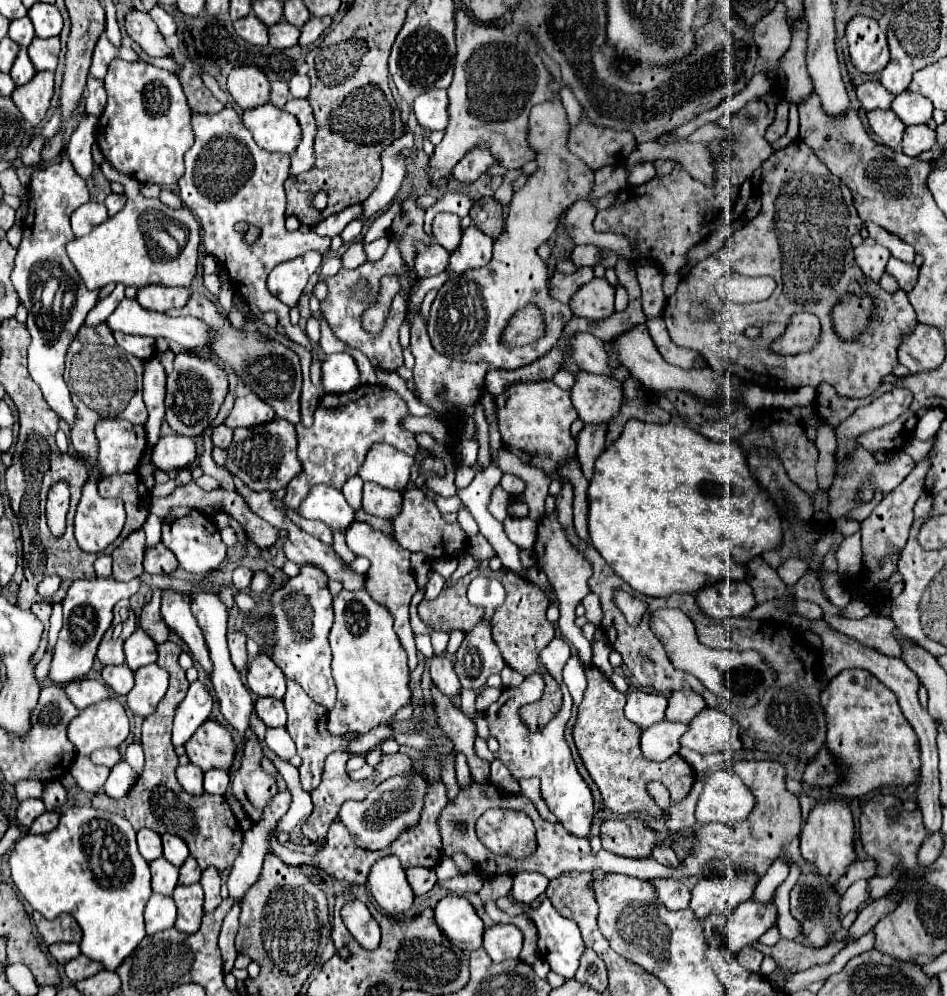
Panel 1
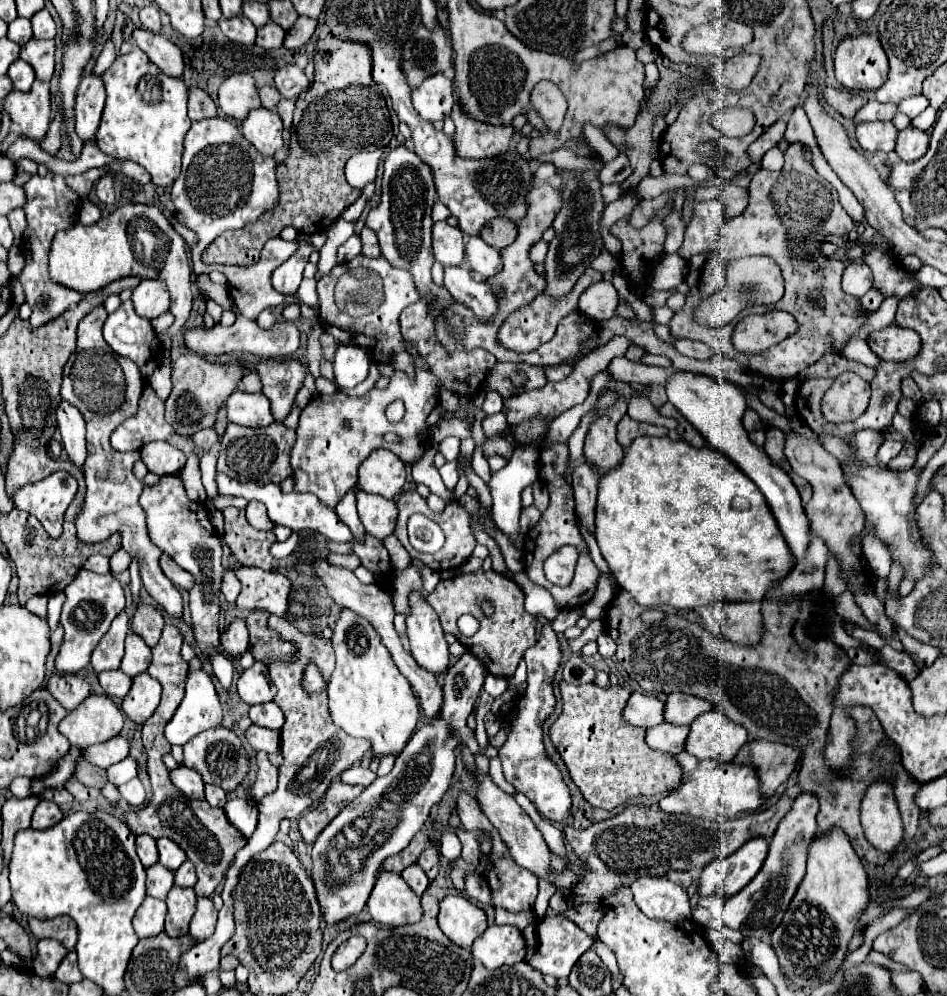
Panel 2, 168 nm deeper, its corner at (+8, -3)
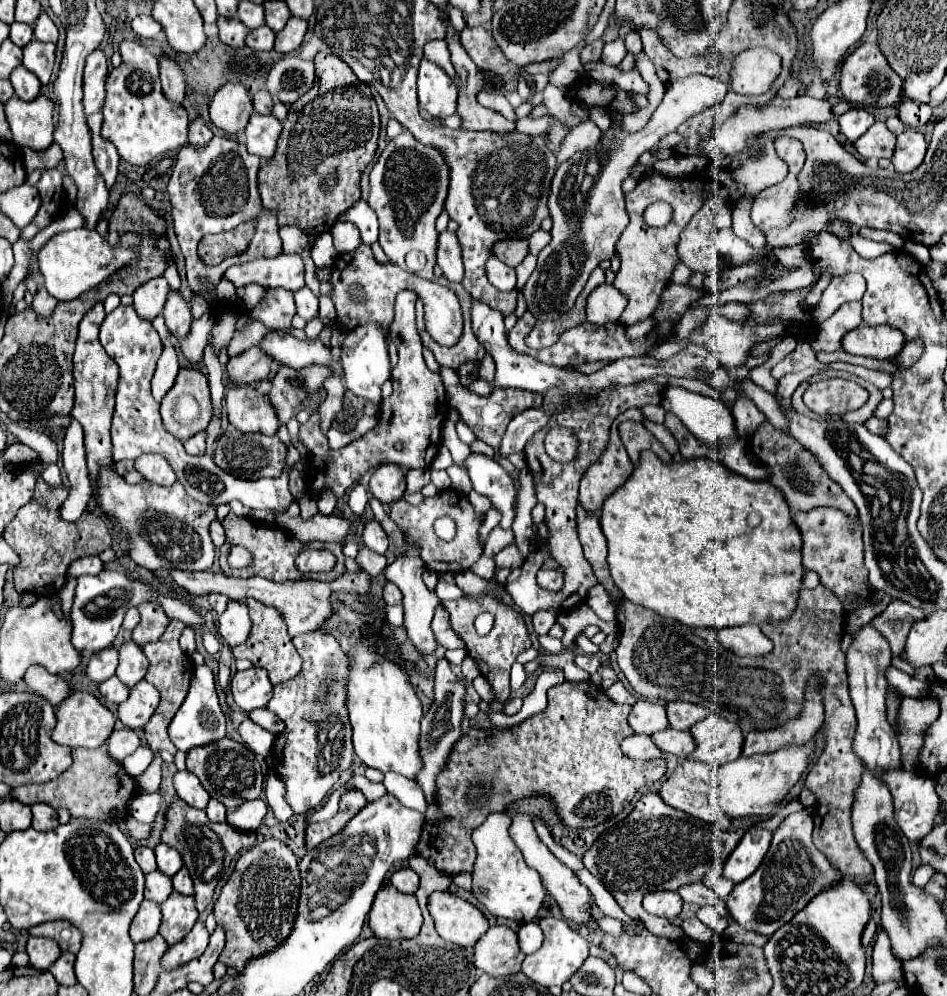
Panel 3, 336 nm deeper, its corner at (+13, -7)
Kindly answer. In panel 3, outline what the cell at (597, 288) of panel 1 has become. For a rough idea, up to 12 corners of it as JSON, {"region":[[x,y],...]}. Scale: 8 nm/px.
{"region":[[604,283],[590,293],[586,319],[616,323],[626,295]]}

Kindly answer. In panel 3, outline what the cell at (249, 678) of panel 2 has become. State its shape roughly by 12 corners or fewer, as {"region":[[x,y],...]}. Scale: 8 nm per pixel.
{"region":[[250,667],[232,677],[236,705],[266,707],[272,683],[266,669]]}

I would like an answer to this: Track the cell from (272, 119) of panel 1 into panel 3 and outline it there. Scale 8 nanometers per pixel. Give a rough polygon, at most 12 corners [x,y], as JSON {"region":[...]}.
{"region":[[252,113],[246,149],[262,159],[276,153],[282,123],[274,115]]}

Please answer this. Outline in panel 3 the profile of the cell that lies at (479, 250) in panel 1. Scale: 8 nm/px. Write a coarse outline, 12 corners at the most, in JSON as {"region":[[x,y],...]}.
{"region":[[494,255],[486,263],[490,283],[500,291],[516,289],[514,269]]}

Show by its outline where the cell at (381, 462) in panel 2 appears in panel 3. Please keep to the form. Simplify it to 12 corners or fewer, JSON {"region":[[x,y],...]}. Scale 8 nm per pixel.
{"region":[[394,463],[370,477],[370,493],[382,503],[398,501],[406,475]]}

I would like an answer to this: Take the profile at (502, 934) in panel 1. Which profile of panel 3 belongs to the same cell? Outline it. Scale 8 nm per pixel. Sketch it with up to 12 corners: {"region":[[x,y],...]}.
{"region":[[490,927],[474,965],[490,977],[520,971],[526,953],[510,927]]}

